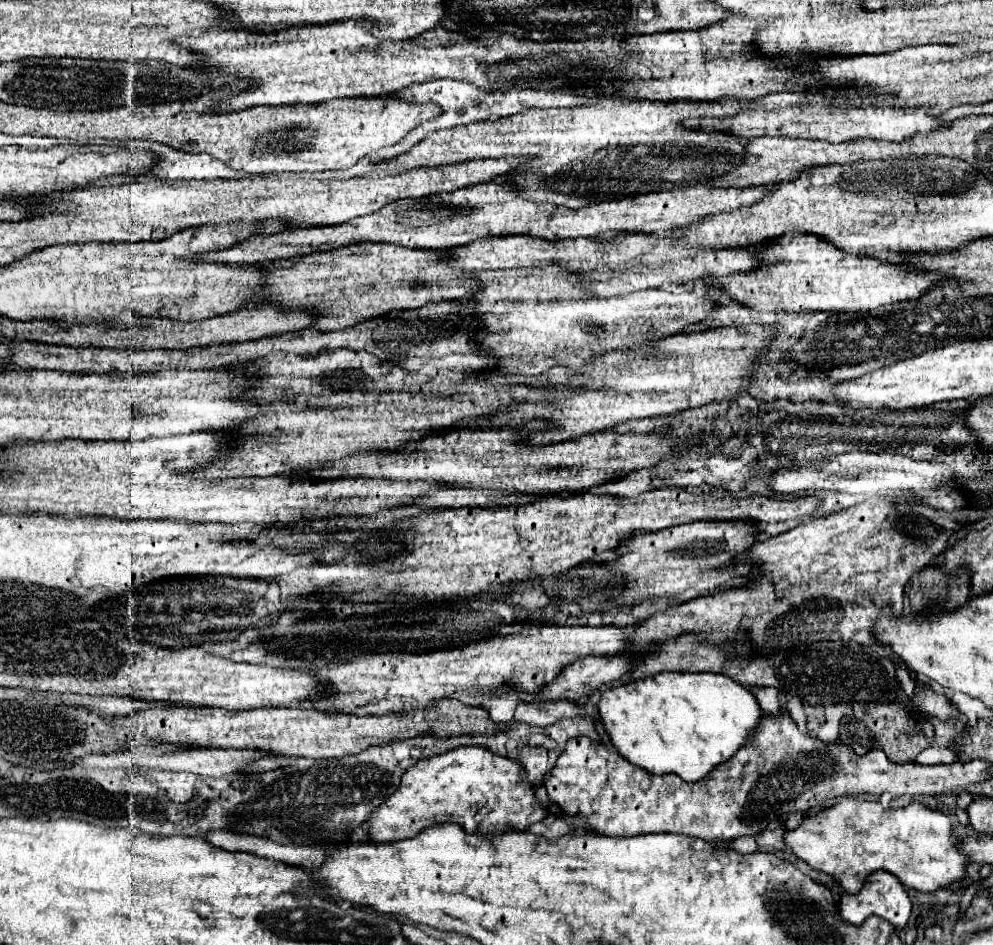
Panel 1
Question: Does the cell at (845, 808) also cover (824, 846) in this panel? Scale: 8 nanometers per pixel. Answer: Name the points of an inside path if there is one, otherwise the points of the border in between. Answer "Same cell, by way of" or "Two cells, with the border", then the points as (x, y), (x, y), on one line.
Same cell, by way of (840, 830)

